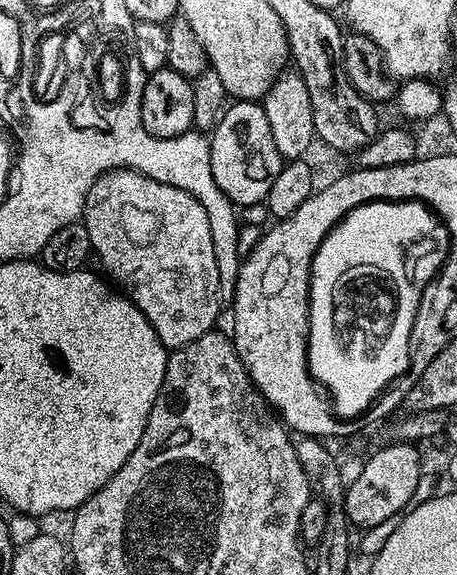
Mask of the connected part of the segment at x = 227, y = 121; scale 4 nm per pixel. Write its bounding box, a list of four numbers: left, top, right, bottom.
[210,100,284,207]

